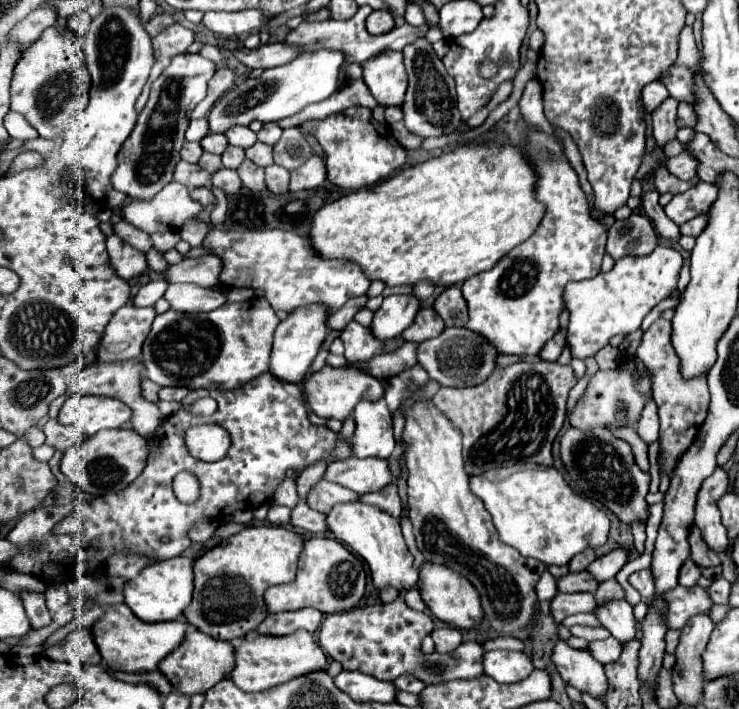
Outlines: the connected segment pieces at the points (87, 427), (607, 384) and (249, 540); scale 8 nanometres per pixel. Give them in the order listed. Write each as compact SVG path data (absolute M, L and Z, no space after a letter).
M74 395L62 405L58 421L62 425L74 425L90 437L102 429L122 427L130 415L130 407L118 399L102 395Z
M636 359L636 363L638 363L638 369L642 373L640 381L634 381L632 373L620 373L616 369L598 371L590 379L590 385L588 385L588 391L586 391L584 399L578 403L576 411L570 415L570 425L586 431L586 429L592 429L592 427L608 427L608 425L610 427L620 427L620 425L636 423L640 419L644 403L652 395L650 377L648 377L644 365L638 359Z
M274 525L246 527L224 539L194 563L194 599L184 611L186 621L214 639L234 641L246 637L268 615L264 591L272 585L294 581L302 547L302 535Z

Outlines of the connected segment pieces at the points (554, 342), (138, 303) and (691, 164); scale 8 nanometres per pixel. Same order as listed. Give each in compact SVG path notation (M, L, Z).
M560 329L560 331L556 333L556 337L550 339L550 343L546 343L546 347L538 353L538 357L544 359L544 361L556 361L556 359L560 357L562 349L564 349L564 335L566 335L566 331Z
M154 279L150 283L146 283L144 287L140 287L140 291L134 295L132 305L134 307L152 307L166 291L168 283L164 279Z
M680 153L678 157L668 159L666 167L674 177L682 181L690 181L692 177L696 177L696 159L690 153Z

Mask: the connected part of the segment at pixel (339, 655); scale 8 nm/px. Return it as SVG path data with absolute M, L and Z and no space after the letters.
M407 591L399 592L398 598L392 603L382 605L366 605L356 607L352 611L332 613L326 615L318 643L320 647L346 671L362 671L382 681L394 681L400 675L412 675L426 685L444 683L452 679L474 679L480 677L482 671L482 655L484 649L474 643L462 643L450 655L436 655L436 653L422 653L420 643L426 635L432 633L434 621L430 615L410 609L404 600Z

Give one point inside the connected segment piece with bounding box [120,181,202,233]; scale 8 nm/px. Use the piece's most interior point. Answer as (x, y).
(172, 206)

